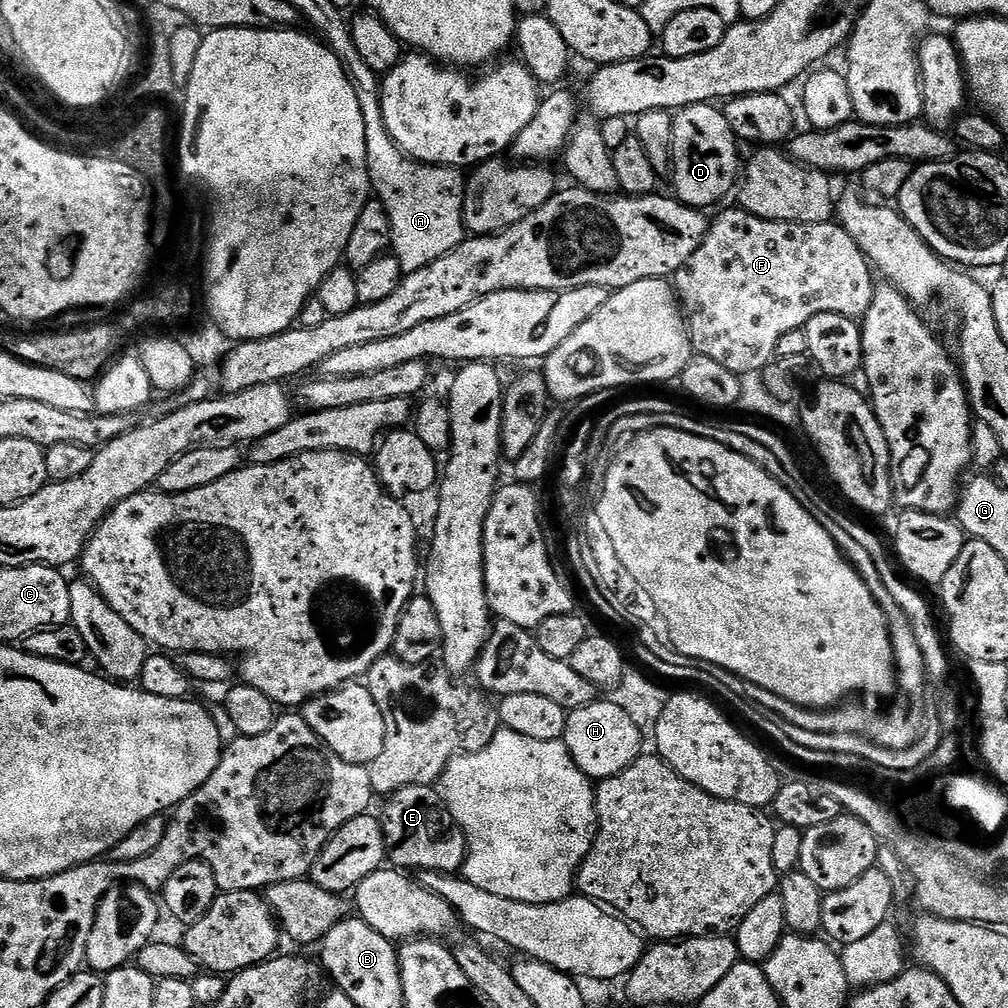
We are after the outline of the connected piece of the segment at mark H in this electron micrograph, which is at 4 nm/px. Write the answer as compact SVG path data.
M600 698L590 706L582 706L568 713L563 741L576 765L596 782L626 770L626 766L642 754L642 737L638 726L634 726L634 722L630 722L630 714L626 714L626 710L611 699Z

